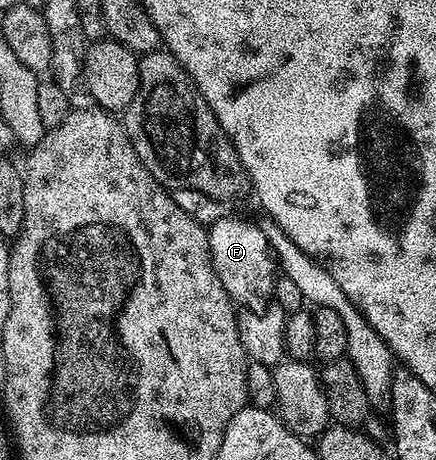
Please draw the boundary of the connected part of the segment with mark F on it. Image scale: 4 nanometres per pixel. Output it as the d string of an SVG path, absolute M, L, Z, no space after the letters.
M224 214L216 223L209 225L210 260L220 278L225 292L235 305L252 313L263 313L271 303L274 282L278 270L271 247L264 232L255 221Z

